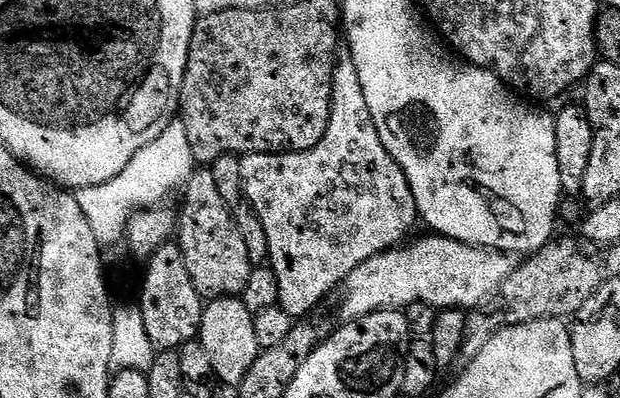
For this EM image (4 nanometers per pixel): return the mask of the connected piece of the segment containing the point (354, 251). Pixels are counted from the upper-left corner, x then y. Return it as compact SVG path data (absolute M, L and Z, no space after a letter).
M338 59L337 67L333 70L333 104L329 107L329 129L327 130L327 134L323 137L321 141L319 141L311 150L307 150L306 152L282 152L280 154L274 154L272 152L251 152L248 153L248 155L246 155L242 160L245 160L241 164L241 188L243 191L245 191L244 199L248 202L248 204L250 204L250 206L252 206L252 208L254 208L254 210L256 210L259 222L263 222L263 230L267 230L267 246L269 247L269 259L267 261L267 264L268 267L273 269L274 274L276 274L278 278L277 304L280 305L280 308L292 318L308 317L305 315L307 315L308 312L311 311L312 308L315 307L316 304L319 303L320 300L323 299L324 296L327 295L333 287L336 286L336 284L338 287L338 285L344 282L351 274L351 270L355 270L356 268L358 268L359 265L361 265L363 262L367 262L373 256L380 256L383 252L388 252L390 250L396 249L398 245L402 243L402 241L400 242L400 240L403 239L404 236L412 230L413 223L418 223L419 213L417 211L417 203L415 202L415 198L411 194L407 178L403 174L403 170L400 168L400 166L398 166L395 162L395 158L391 158L391 154L387 150L387 146L383 146L383 142L379 138L379 130L375 130L375 122L371 118L371 110L367 110L367 100L363 98L363 86L359 86L359 74L355 70L355 66L353 65L352 59Z

